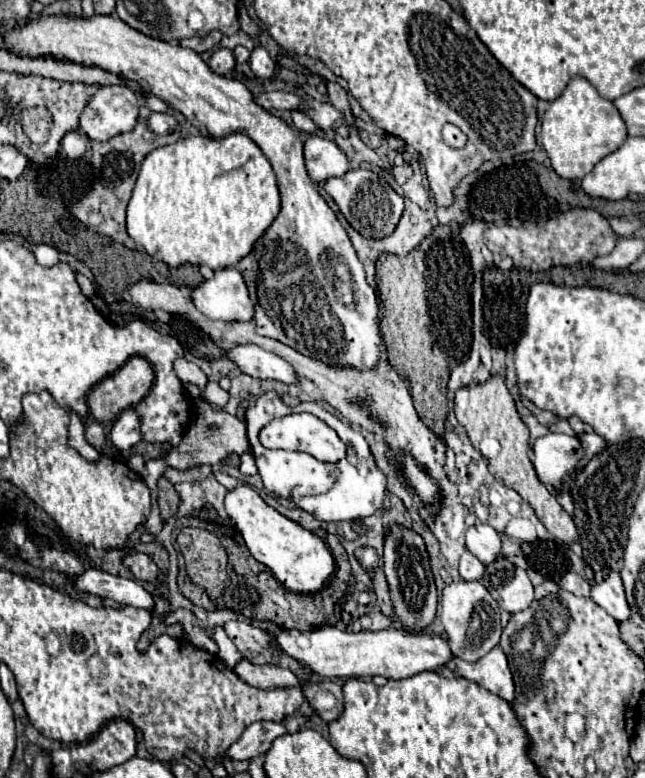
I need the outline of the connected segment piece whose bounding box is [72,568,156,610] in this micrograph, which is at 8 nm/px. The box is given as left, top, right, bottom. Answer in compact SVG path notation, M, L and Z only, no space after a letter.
M90 568L80 576L72 578L74 586L82 592L96 594L100 598L110 598L122 606L134 606L144 610L154 610L154 598L134 580L126 580L120 576L112 576L108 572Z

